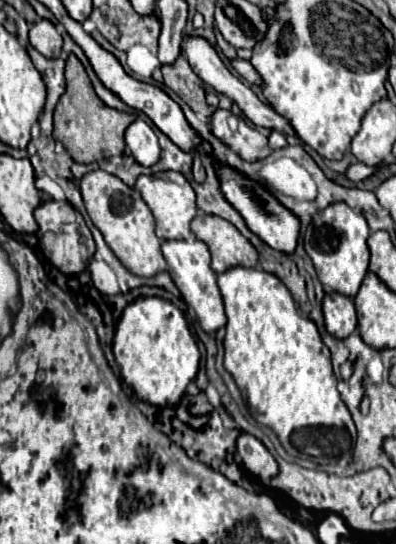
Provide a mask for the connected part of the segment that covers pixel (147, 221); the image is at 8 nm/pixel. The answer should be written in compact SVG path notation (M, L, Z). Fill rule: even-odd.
M91 171L81 179L81 195L87 207L87 213L95 227L107 239L107 245L119 255L119 261L135 275L153 277L159 271L167 269L165 257L161 253L161 243L155 235L155 219L141 193L129 185L125 185L119 177L107 171Z

